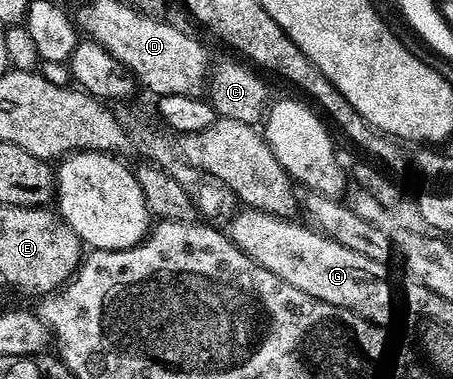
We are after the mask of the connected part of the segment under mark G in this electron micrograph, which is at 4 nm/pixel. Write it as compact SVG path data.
M241 208L228 223L227 233L255 264L267 268L267 272L275 272L275 276L287 284L295 284L299 292L350 310L368 322L388 323L393 314L393 290L381 275L382 265L305 226L300 226L297 220L279 218L263 210Z

